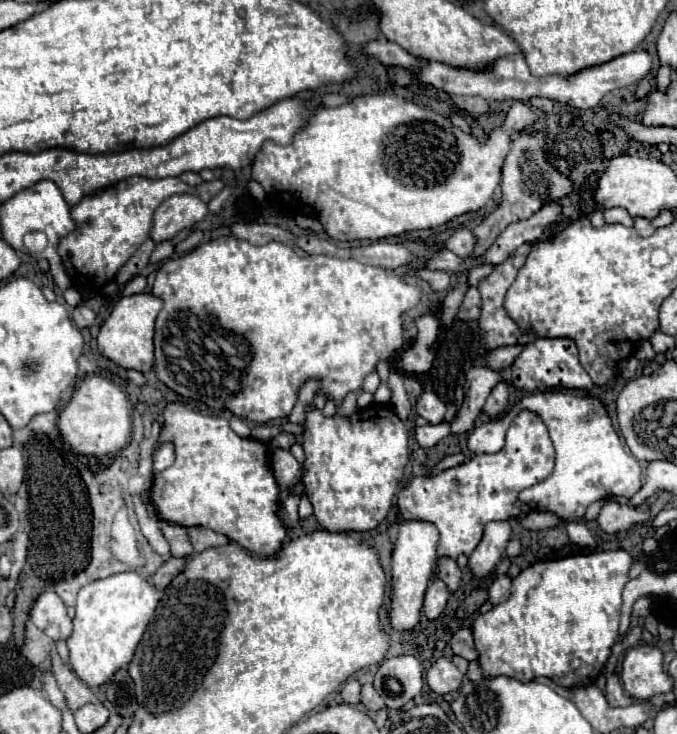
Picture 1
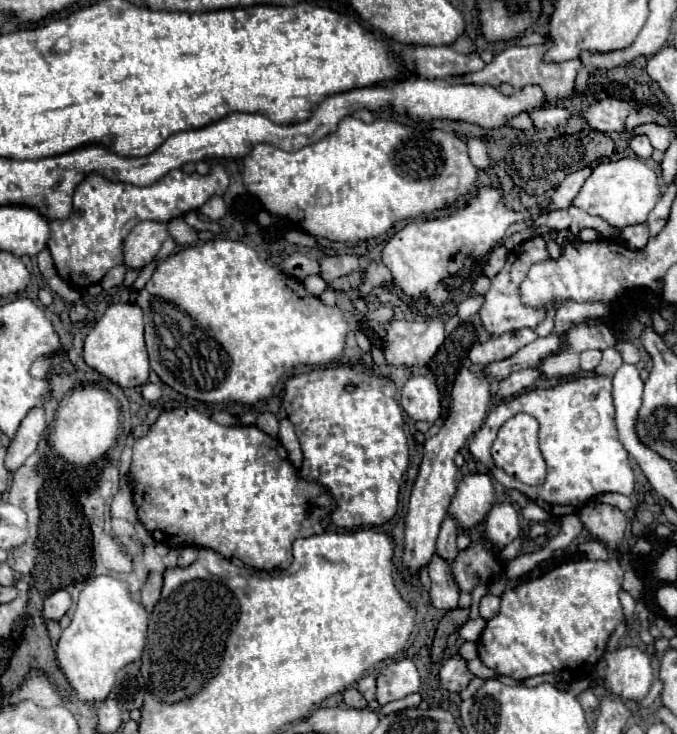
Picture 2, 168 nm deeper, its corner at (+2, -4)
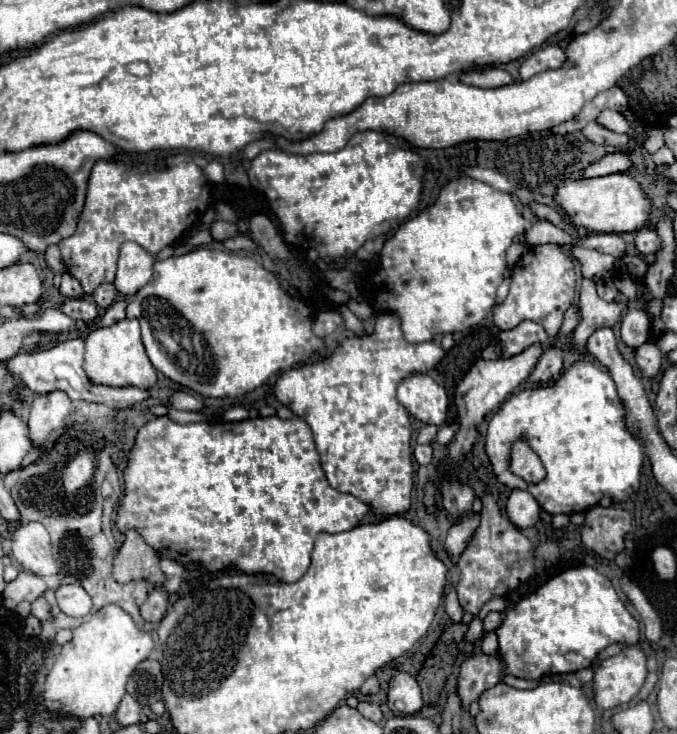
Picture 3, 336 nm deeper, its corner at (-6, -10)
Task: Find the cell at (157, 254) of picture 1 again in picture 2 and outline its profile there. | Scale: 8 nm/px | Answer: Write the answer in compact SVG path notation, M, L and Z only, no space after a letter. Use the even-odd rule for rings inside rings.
M174 218L172 224L168 226L168 230L170 230L170 236L174 238L174 242L178 246L190 246L190 244L194 244L198 240L196 232L182 218Z

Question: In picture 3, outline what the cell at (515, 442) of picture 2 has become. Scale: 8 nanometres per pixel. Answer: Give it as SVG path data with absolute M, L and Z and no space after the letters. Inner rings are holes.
M518 440L514 444L514 448L512 448L510 470L514 474L526 478L528 482L538 482L538 480L542 480L546 476L540 458L530 450L530 446L524 440Z

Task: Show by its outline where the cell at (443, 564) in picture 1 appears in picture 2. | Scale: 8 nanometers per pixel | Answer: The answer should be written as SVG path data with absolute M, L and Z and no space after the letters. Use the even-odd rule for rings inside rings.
M446 518L442 522L440 528L440 536L438 536L438 556L442 560L446 560L448 564L452 564L452 558L456 558L458 550L456 550L456 522L452 518Z

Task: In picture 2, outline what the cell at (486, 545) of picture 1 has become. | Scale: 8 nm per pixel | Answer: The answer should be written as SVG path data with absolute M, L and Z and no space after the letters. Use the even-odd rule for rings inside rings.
M496 504L484 524L484 534L488 534L488 542L496 546L496 550L502 550L508 546L514 538L518 538L518 512L512 504Z

